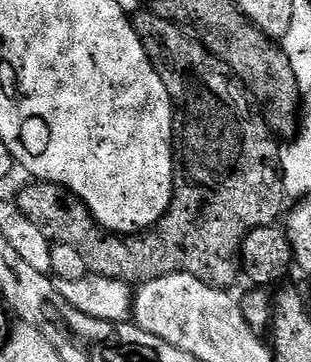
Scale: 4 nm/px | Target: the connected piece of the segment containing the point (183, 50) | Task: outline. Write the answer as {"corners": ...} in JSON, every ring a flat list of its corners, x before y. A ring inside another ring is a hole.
{"corners":[[166,21,166,69,167,73,158,73,160,79,164,83,164,87,168,91,170,100,174,102,177,112,180,114,180,130,178,136,175,138,175,165,174,165,174,195,170,201,170,210,162,216,154,224,152,229,145,230,141,235,108,235,106,230,95,221,90,210,78,200,77,197,69,195,61,185,48,184,46,182,34,181,26,186,22,194,16,198,16,204,21,209,22,214,32,219,32,223,41,225,43,230,55,242,61,242,71,245,80,253,84,263,87,264,89,272,96,276,104,276,110,280,118,280,124,282,131,287,141,287,147,285,150,281,155,281,161,277,167,277,168,275,176,275,177,273,187,273,192,275,196,279,200,279,206,285,212,285,216,289,229,290,230,284,233,283,237,277,240,277,240,260,239,249,242,245,242,241,250,232,256,231,257,228,264,228,266,226,273,226,278,220,277,217,283,216,282,213,282,201,284,202,284,194,282,190,282,175,280,172,280,149,279,146,274,146,272,142,266,138,266,133,261,129,259,122,246,121,241,115,241,110,247,108,248,101,245,96,241,97,238,93,230,93,230,85,221,77,221,73,224,73,222,60,218,57,211,55,206,48,202,51,196,51,196,43,198,38,191,35,183,26,175,25,172,21]]}

